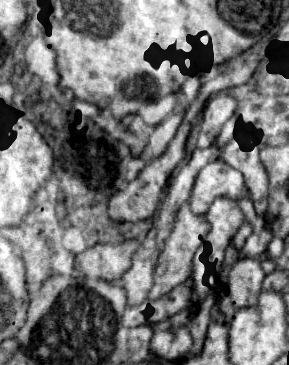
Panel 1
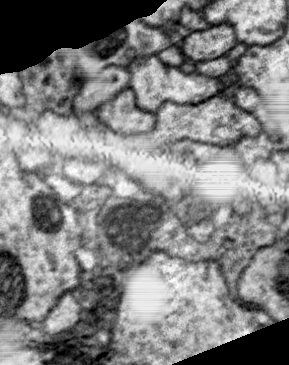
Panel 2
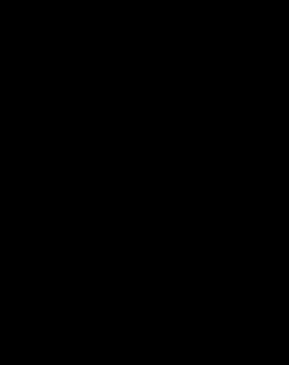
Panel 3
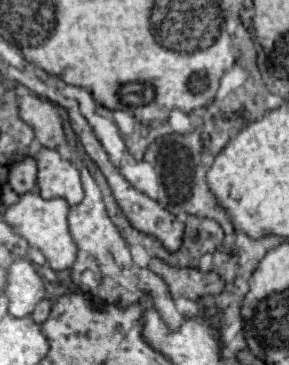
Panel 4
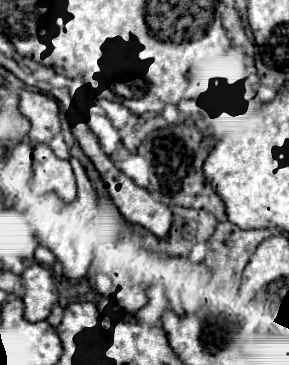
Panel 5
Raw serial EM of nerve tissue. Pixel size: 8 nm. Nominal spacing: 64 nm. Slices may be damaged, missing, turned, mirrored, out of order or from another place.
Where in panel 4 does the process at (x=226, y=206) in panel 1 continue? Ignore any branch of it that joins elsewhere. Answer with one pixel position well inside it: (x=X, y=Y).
(x=44, y=223)

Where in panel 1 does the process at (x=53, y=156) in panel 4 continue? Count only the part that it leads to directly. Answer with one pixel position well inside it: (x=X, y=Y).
(x=217, y=179)

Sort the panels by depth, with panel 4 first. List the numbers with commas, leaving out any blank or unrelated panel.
4, 5, 2, 1

